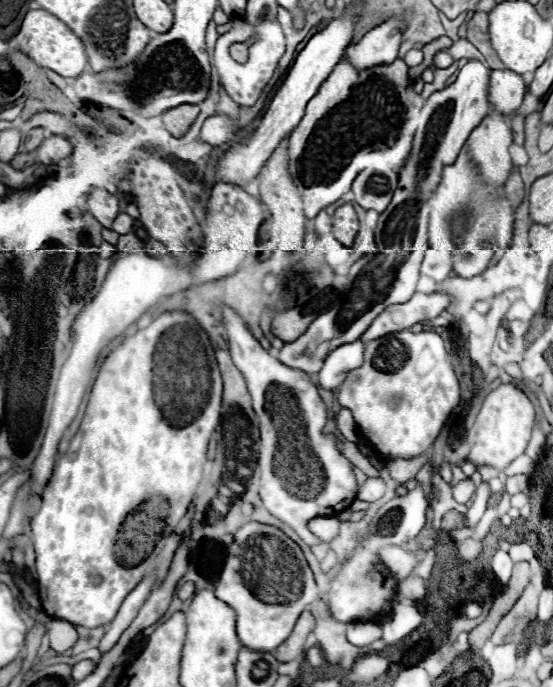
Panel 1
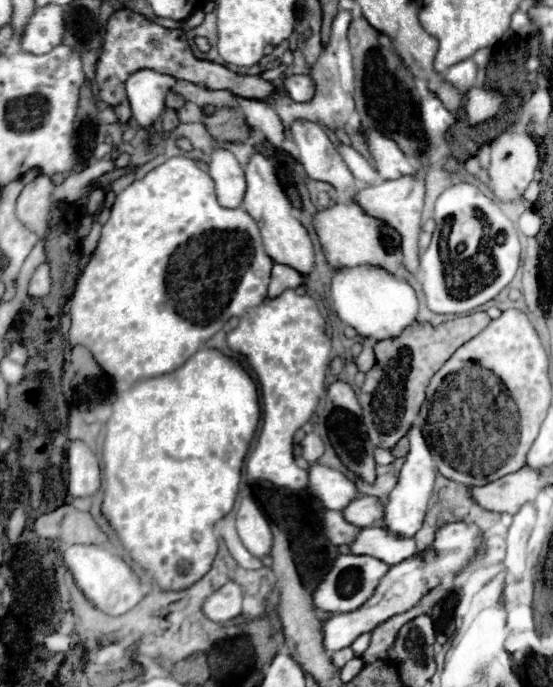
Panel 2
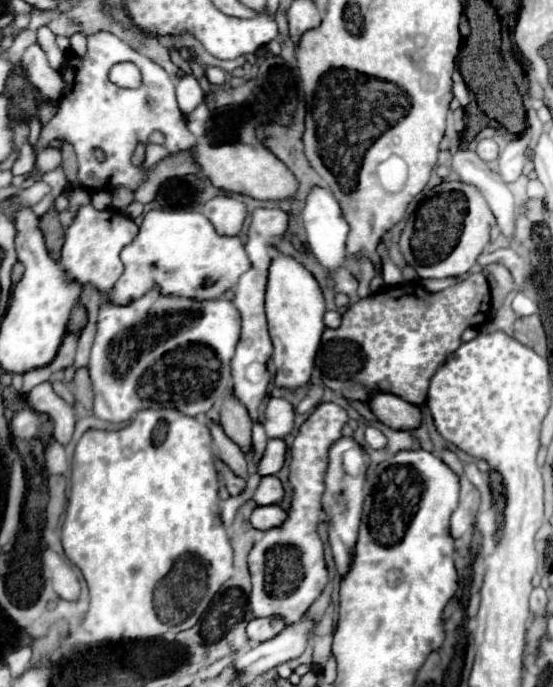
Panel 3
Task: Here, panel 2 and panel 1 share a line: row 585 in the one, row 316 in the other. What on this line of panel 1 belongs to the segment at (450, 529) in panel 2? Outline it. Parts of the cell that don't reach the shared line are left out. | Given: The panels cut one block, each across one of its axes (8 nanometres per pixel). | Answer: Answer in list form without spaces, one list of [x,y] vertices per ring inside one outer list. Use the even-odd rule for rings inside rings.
[[[442,292],[434,294],[414,294],[408,302],[404,304],[392,304],[388,306],[374,322],[372,326],[362,334],[364,342],[372,338],[380,338],[390,332],[400,332],[406,330],[418,322],[432,320],[440,316],[448,306],[452,304],[452,298]]]

